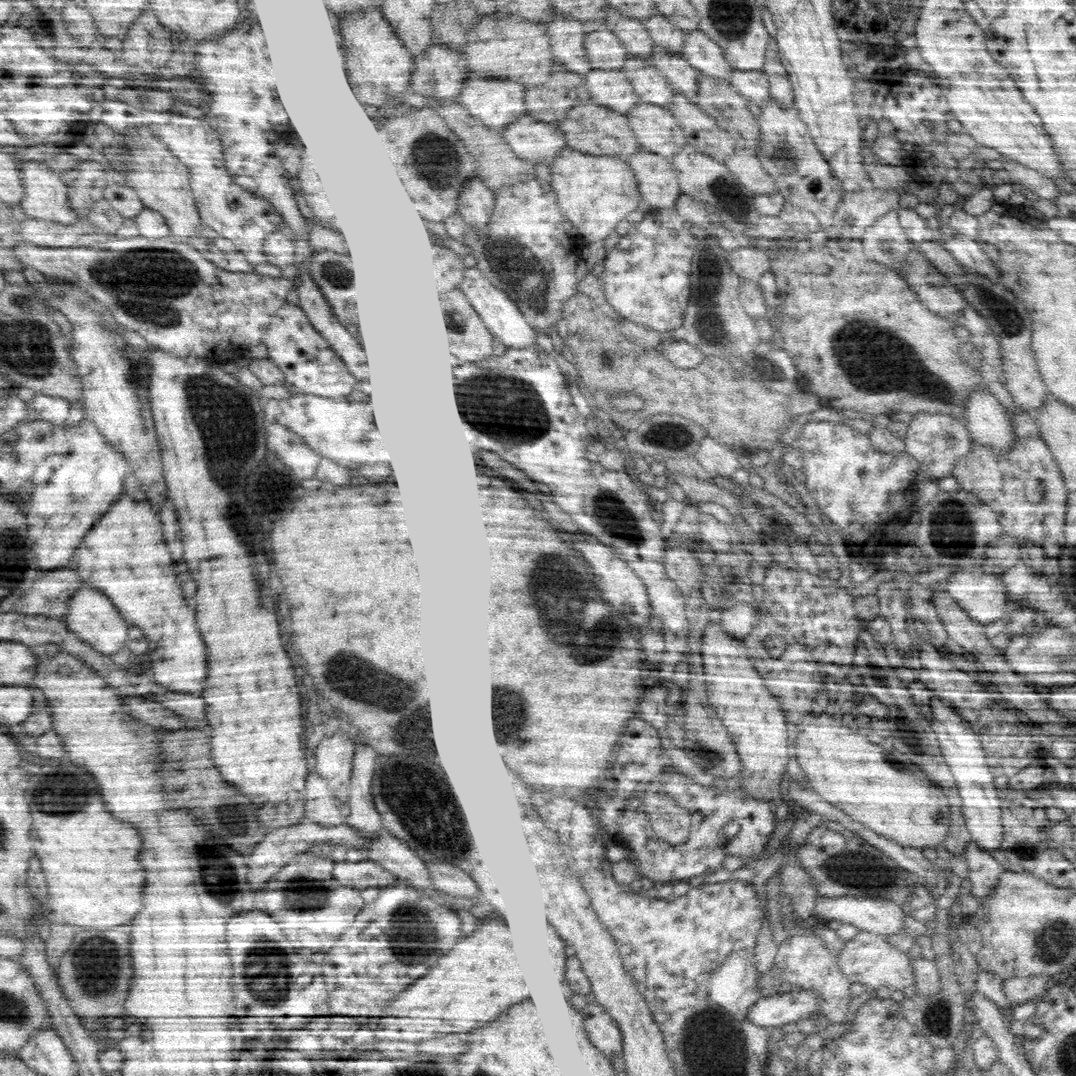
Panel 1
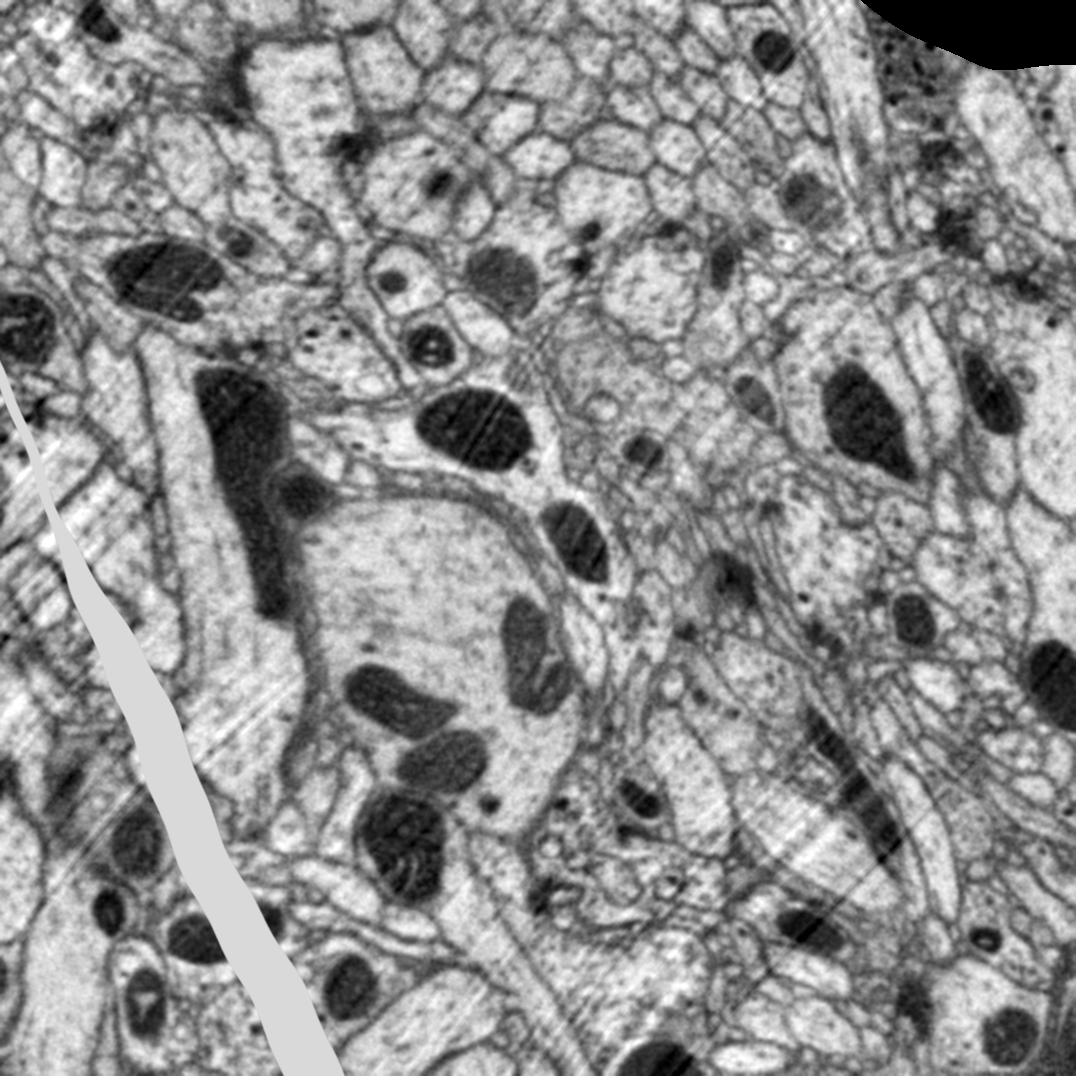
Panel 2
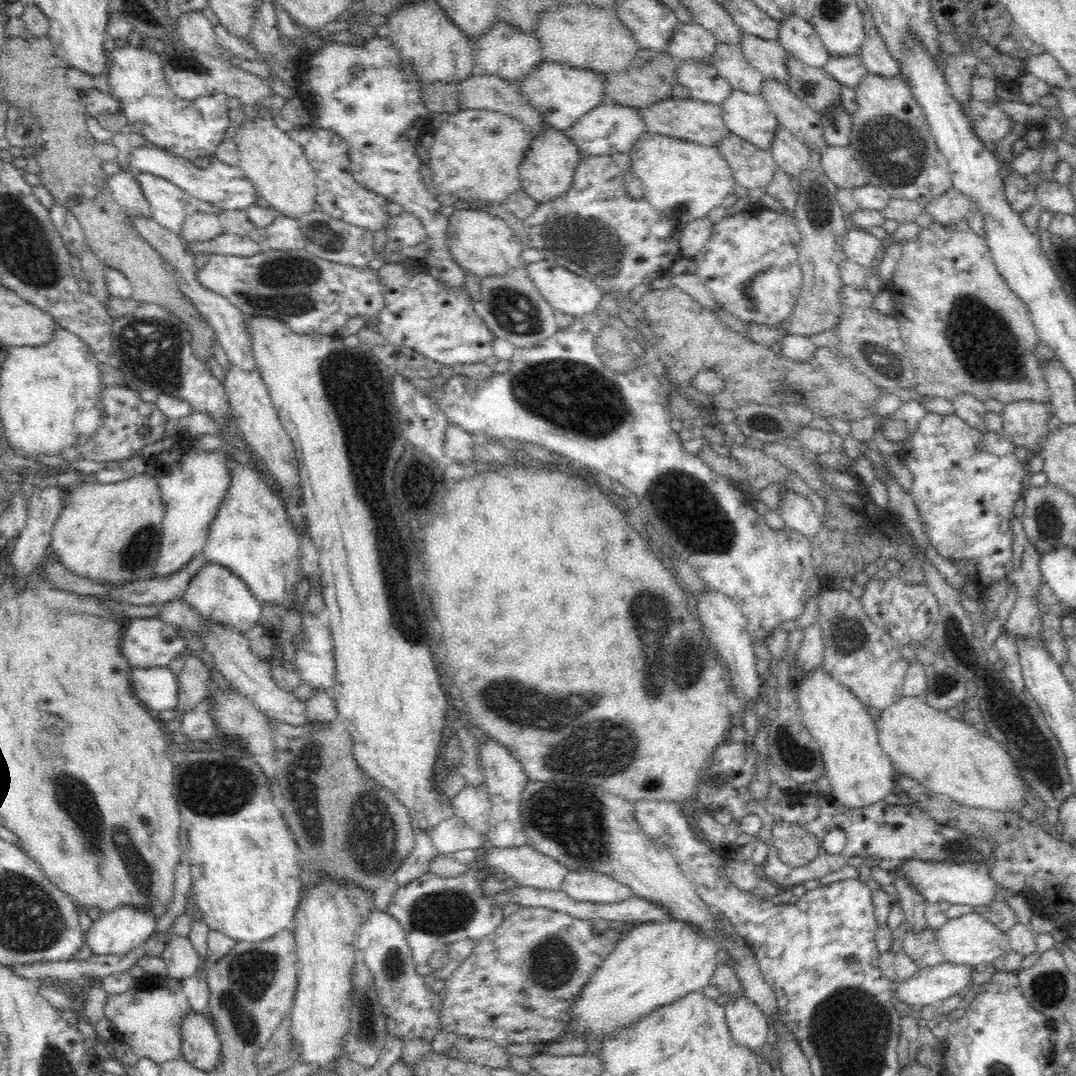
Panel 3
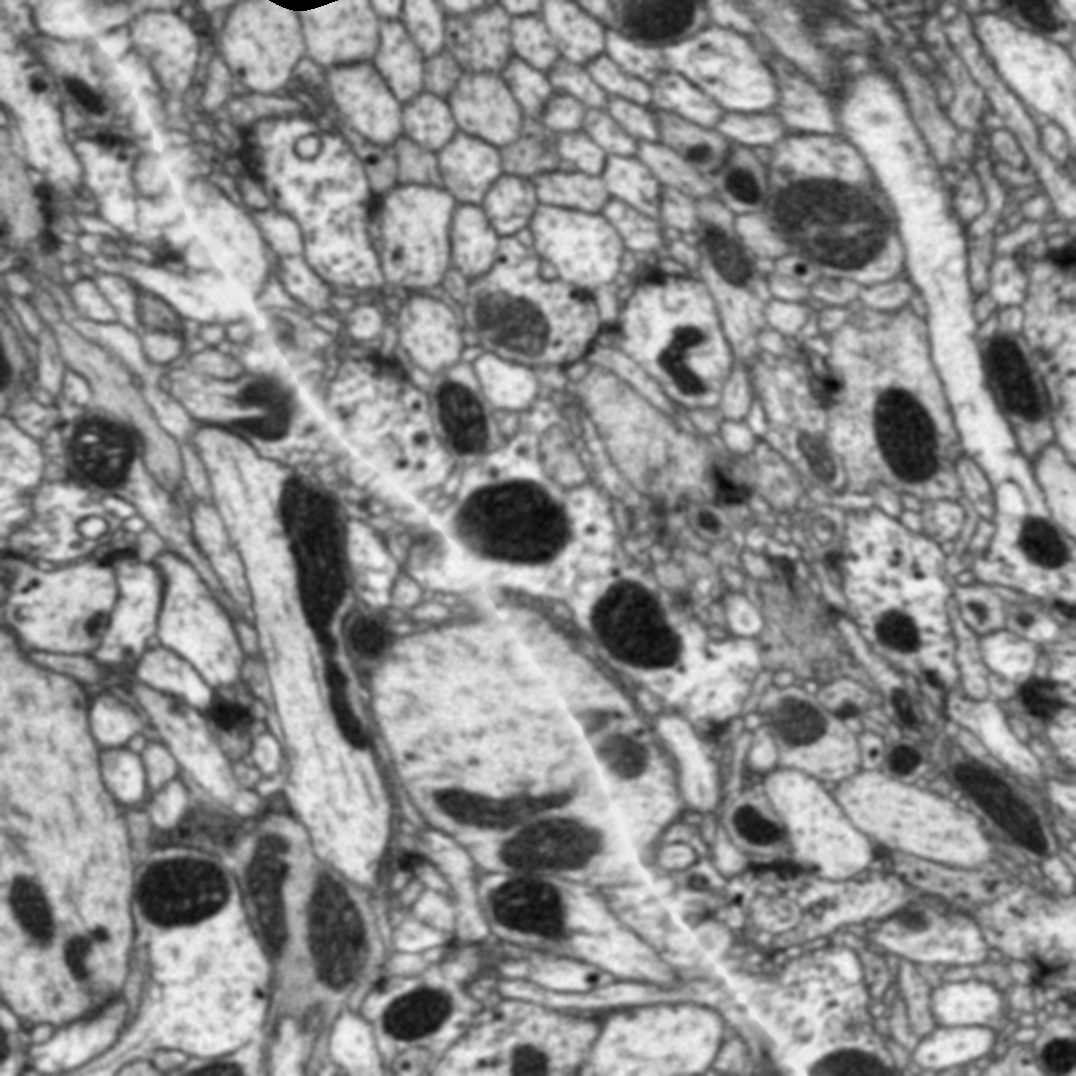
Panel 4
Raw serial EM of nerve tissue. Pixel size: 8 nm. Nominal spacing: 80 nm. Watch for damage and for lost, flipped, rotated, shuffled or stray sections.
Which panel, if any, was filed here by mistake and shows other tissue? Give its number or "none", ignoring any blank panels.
none

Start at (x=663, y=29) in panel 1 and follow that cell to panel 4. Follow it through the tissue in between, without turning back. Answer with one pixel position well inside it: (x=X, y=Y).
(x=606, y=72)

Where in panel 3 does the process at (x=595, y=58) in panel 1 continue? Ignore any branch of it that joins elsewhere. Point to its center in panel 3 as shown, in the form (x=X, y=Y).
(x=691, y=42)

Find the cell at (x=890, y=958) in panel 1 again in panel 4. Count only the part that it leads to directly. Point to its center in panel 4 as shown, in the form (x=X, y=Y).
(x=975, y=1002)

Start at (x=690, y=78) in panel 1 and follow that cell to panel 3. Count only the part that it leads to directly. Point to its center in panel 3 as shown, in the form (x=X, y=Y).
(x=768, y=58)

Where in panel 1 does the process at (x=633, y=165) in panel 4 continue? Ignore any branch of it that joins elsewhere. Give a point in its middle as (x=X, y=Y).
(x=655, y=129)

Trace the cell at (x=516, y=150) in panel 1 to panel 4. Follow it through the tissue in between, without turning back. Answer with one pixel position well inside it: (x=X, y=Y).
(x=509, y=205)

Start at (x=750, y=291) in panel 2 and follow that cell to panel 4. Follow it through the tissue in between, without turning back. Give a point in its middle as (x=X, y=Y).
(x=784, y=318)

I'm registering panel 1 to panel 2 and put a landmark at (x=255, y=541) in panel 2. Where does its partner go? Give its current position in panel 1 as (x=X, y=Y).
(x=246, y=545)

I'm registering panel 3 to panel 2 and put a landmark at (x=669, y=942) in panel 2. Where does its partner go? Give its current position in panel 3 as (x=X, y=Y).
(x=843, y=893)

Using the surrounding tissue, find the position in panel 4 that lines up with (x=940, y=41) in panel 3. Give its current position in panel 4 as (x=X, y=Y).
(x=921, y=114)

